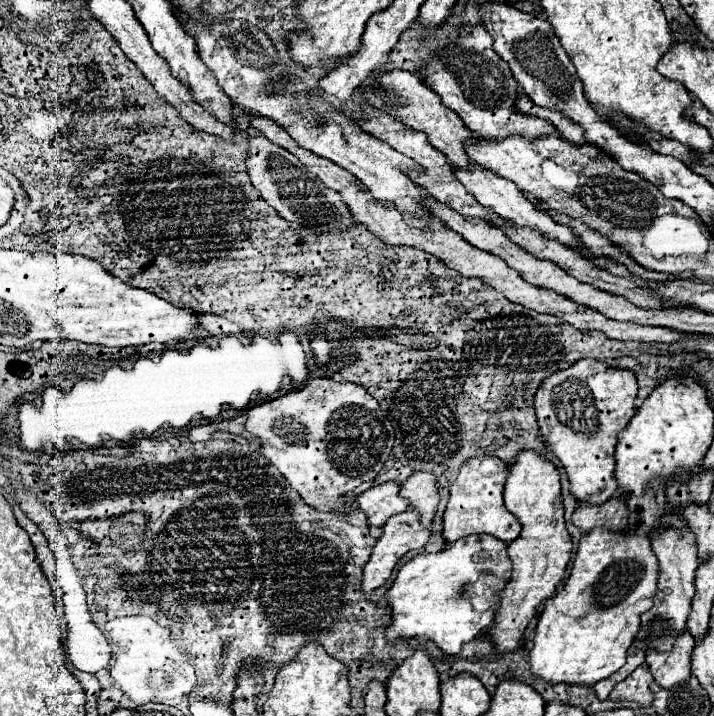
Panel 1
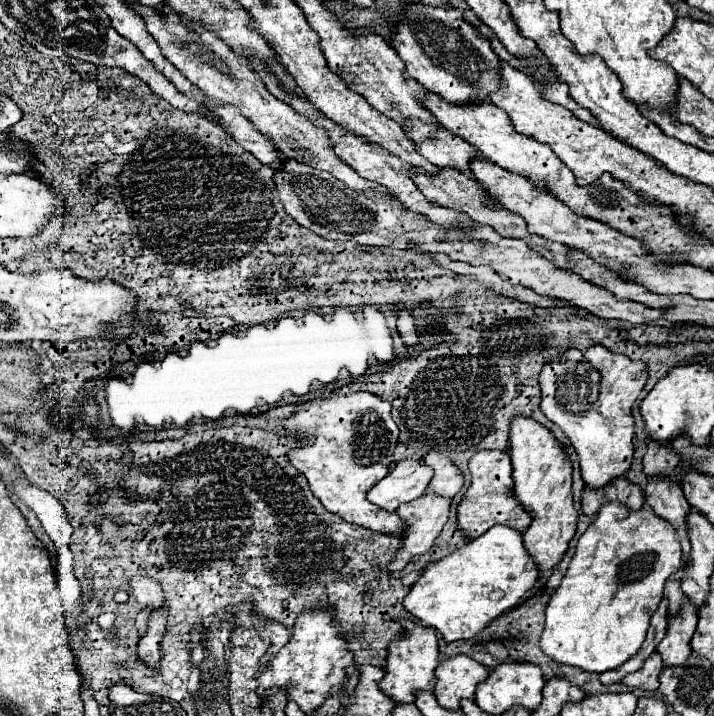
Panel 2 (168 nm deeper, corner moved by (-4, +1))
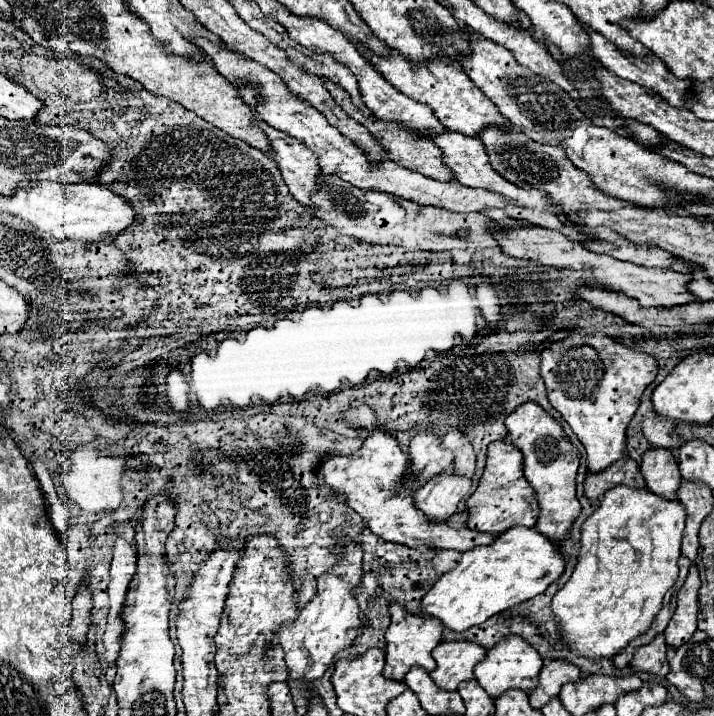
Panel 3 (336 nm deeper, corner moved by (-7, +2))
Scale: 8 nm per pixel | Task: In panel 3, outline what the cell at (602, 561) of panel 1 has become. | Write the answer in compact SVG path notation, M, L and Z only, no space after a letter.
M614 486L602 496L598 510L582 524L580 554L570 580L552 598L552 612L556 616L558 632L572 652L588 660L614 658L634 638L648 632L656 614L662 608L662 598L678 578L678 558L682 532L686 526L684 506L678 500L660 500L650 490L632 490L628 486Z

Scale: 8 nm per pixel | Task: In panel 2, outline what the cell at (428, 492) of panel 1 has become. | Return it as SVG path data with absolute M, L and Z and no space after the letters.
M431 451L427 453L425 463L435 469L435 475L427 487L429 491L443 495L443 497L455 497L461 491L463 475L459 467L447 455L441 455L439 451Z

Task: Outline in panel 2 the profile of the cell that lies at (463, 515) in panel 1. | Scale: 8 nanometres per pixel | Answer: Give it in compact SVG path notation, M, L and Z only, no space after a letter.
M477 451L469 461L469 471L473 475L465 497L457 507L457 525L469 537L479 537L493 525L509 525L517 531L525 531L531 525L531 515L519 505L513 493L513 479L511 479L511 457L507 451Z

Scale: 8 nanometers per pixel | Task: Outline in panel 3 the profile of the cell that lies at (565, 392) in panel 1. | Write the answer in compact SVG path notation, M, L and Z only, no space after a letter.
M570 334L542 350L542 378L552 408L570 424L588 454L590 472L602 472L626 456L626 428L640 396L654 382L658 364L650 354L628 350L606 334Z

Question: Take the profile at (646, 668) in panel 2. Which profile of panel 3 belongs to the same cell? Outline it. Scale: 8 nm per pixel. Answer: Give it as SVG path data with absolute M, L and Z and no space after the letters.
M656 636L650 646L642 646L636 650L636 656L630 662L630 668L634 672L648 672L654 678L664 680L670 672L670 666L666 662L666 642L664 636Z

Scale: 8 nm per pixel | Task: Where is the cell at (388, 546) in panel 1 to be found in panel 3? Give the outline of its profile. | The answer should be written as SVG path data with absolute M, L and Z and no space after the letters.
M444 470L444 474L438 474L414 494L414 504L430 522L440 524L456 512L458 502L468 494L470 486L470 478L460 478L452 474L452 470Z

